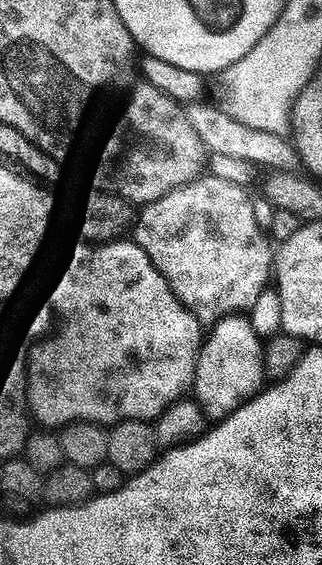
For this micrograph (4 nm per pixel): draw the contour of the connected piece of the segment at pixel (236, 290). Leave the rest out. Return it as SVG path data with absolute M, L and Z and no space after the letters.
M201 174L188 184L172 188L166 195L160 197L159 200L154 200L151 204L143 205L134 220L134 232L136 228L134 243L149 256L150 262L162 273L166 282L169 283L173 294L177 296L181 303L187 305L188 308L199 310L201 313L209 312L212 318L240 314L250 309L258 296L269 287L268 275L271 272L273 275L274 272L274 264L272 268L272 252L268 249L268 244L270 245L269 237L262 231L261 221L260 224L256 221L256 212L252 209L252 204L248 201L246 193L248 192L243 187L223 181L222 178L209 174Z

